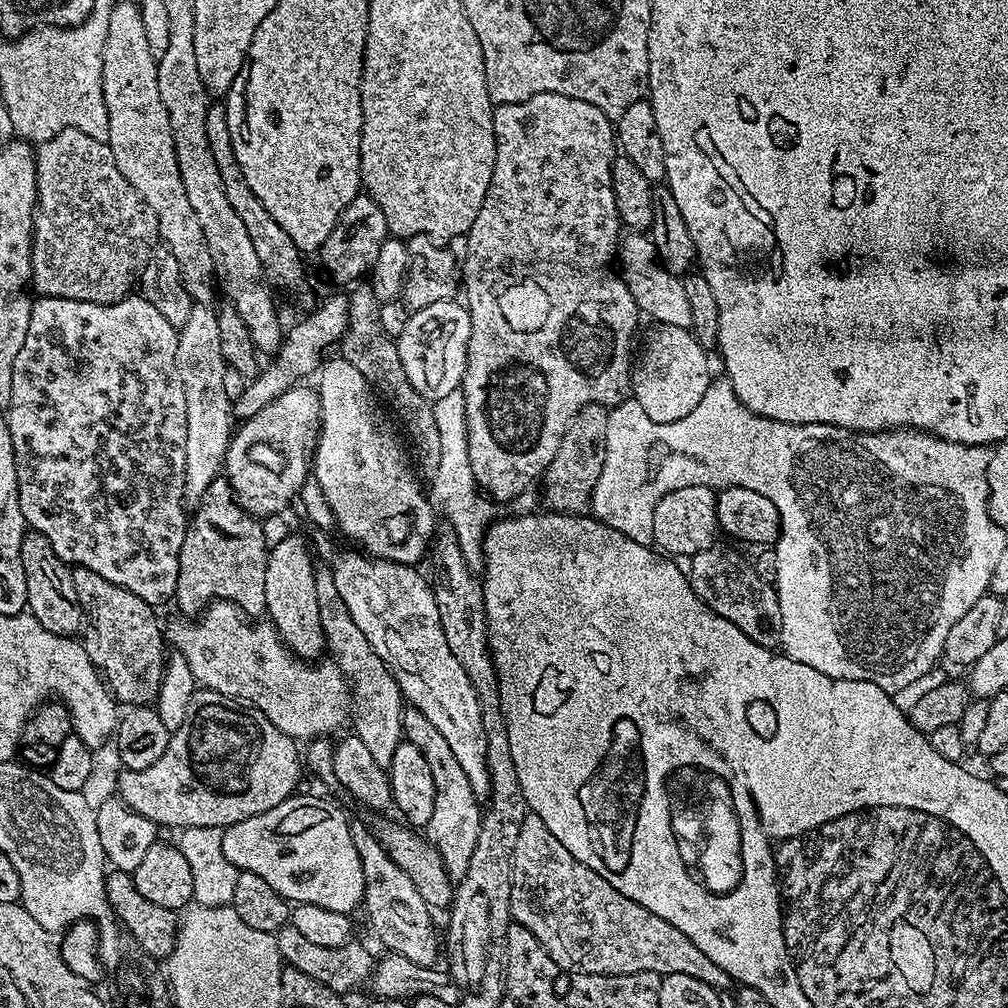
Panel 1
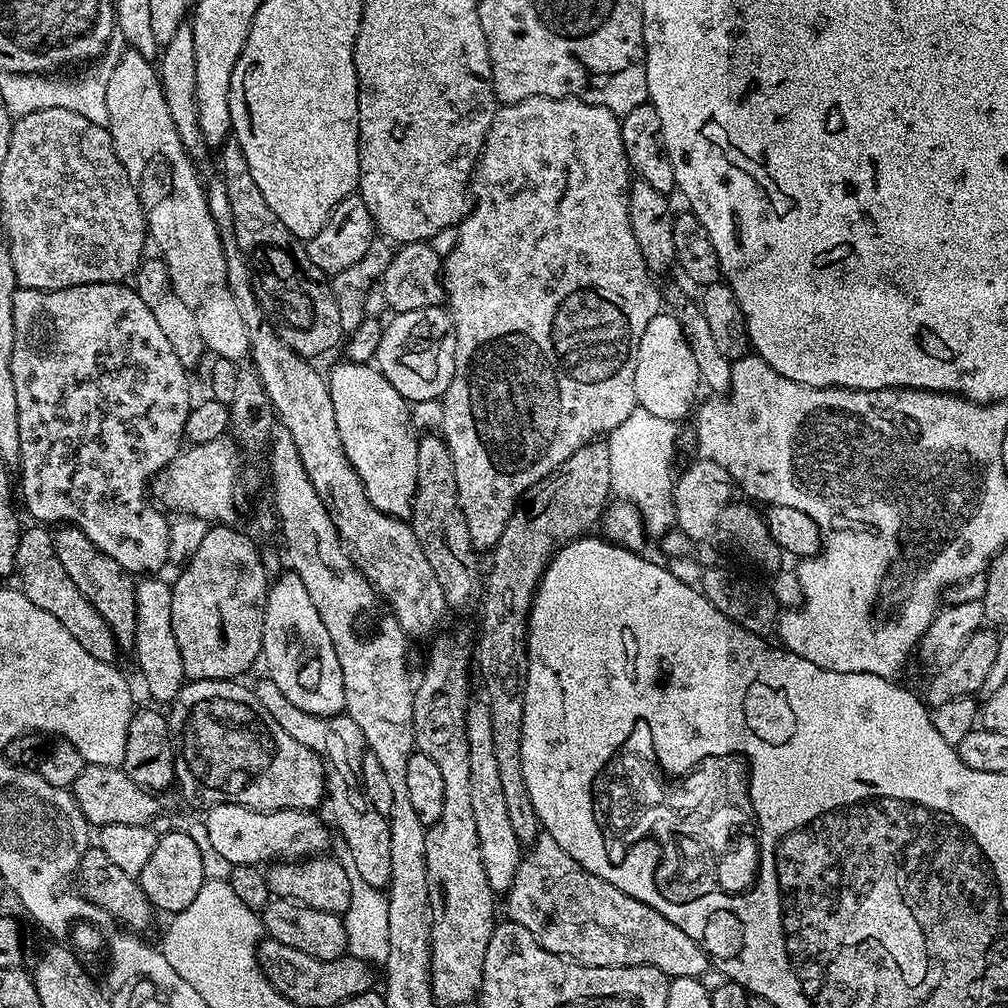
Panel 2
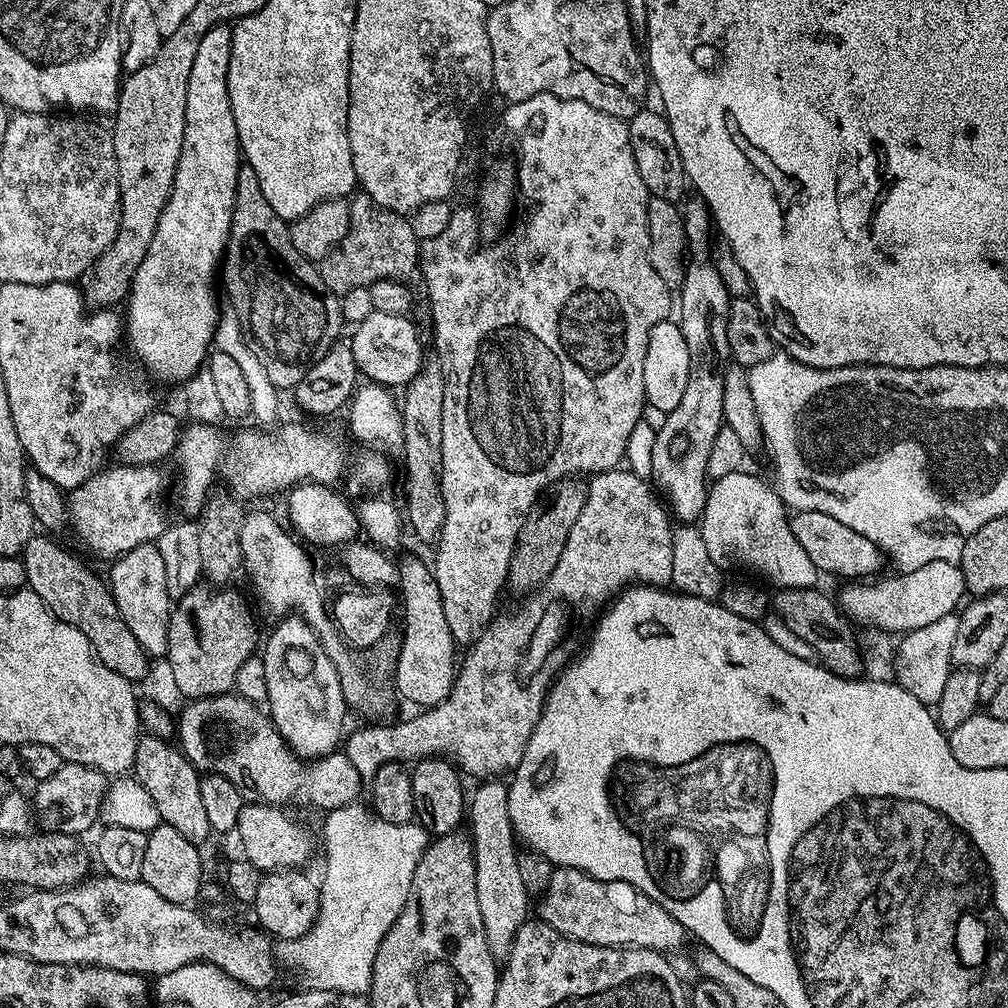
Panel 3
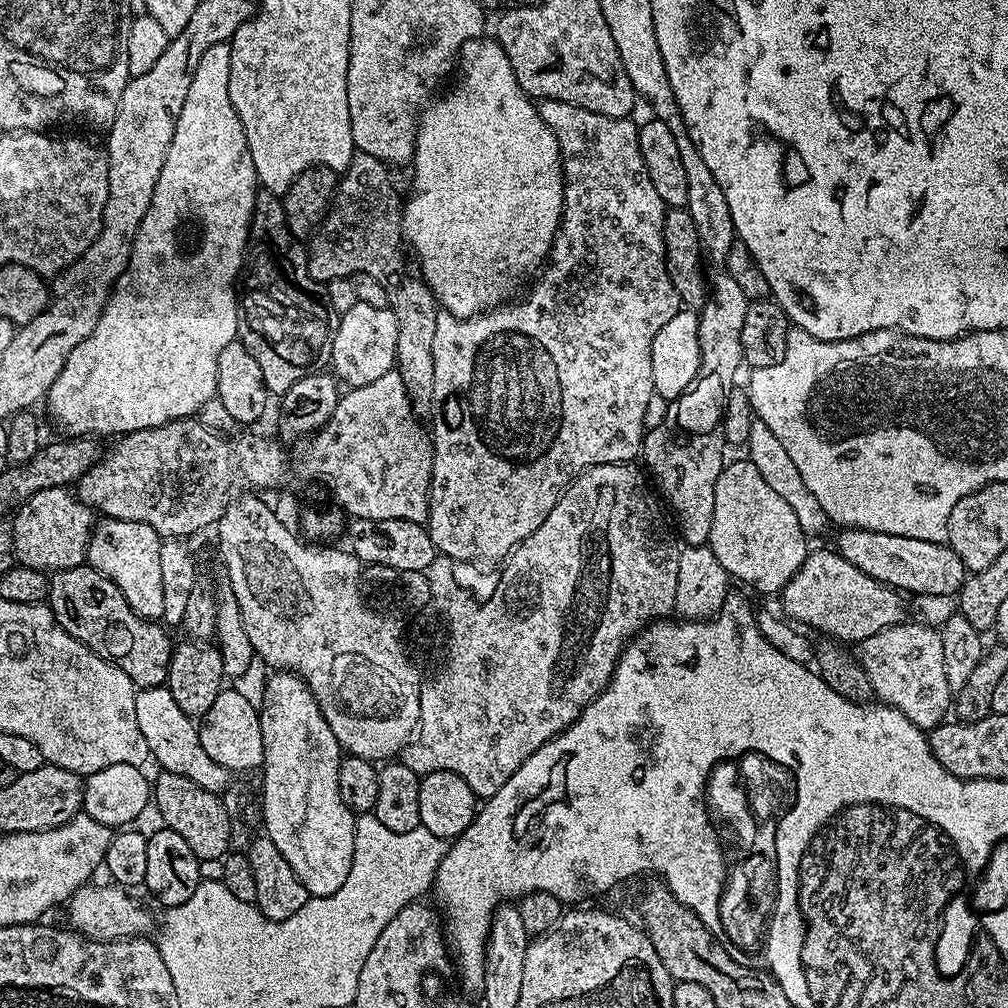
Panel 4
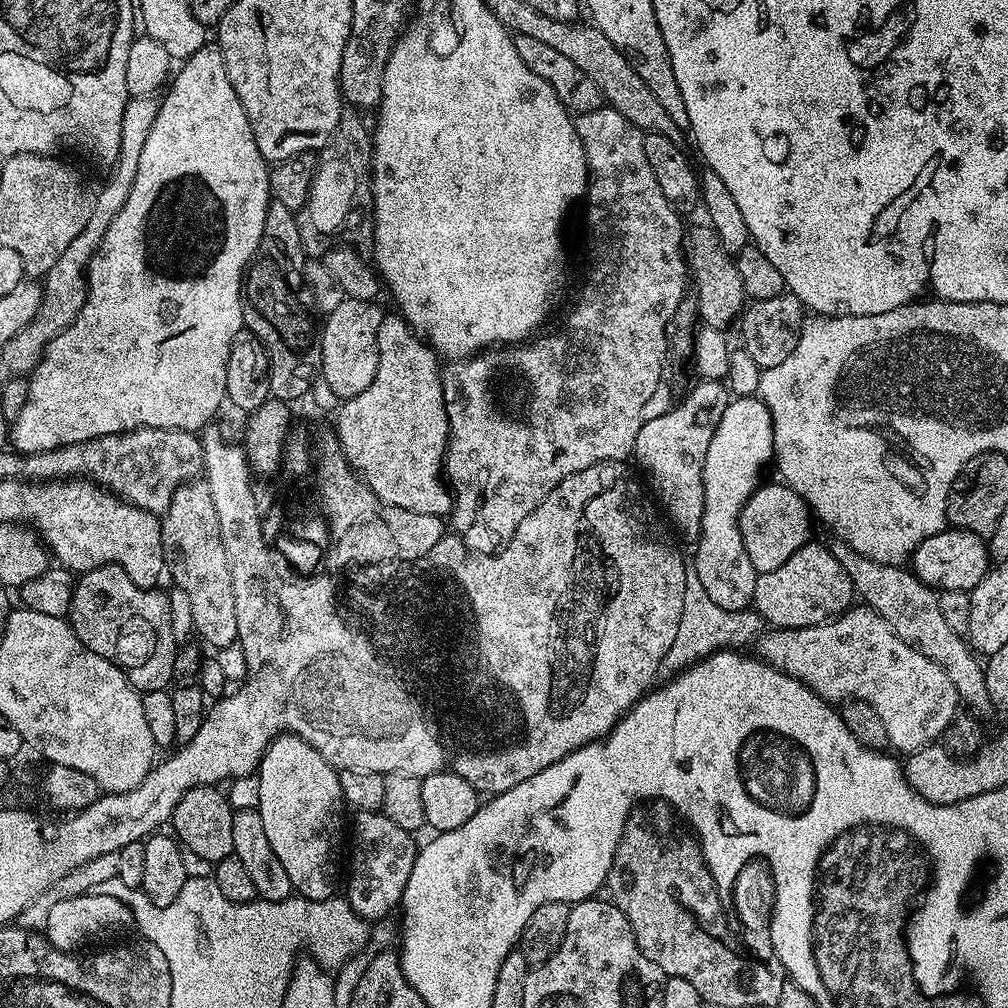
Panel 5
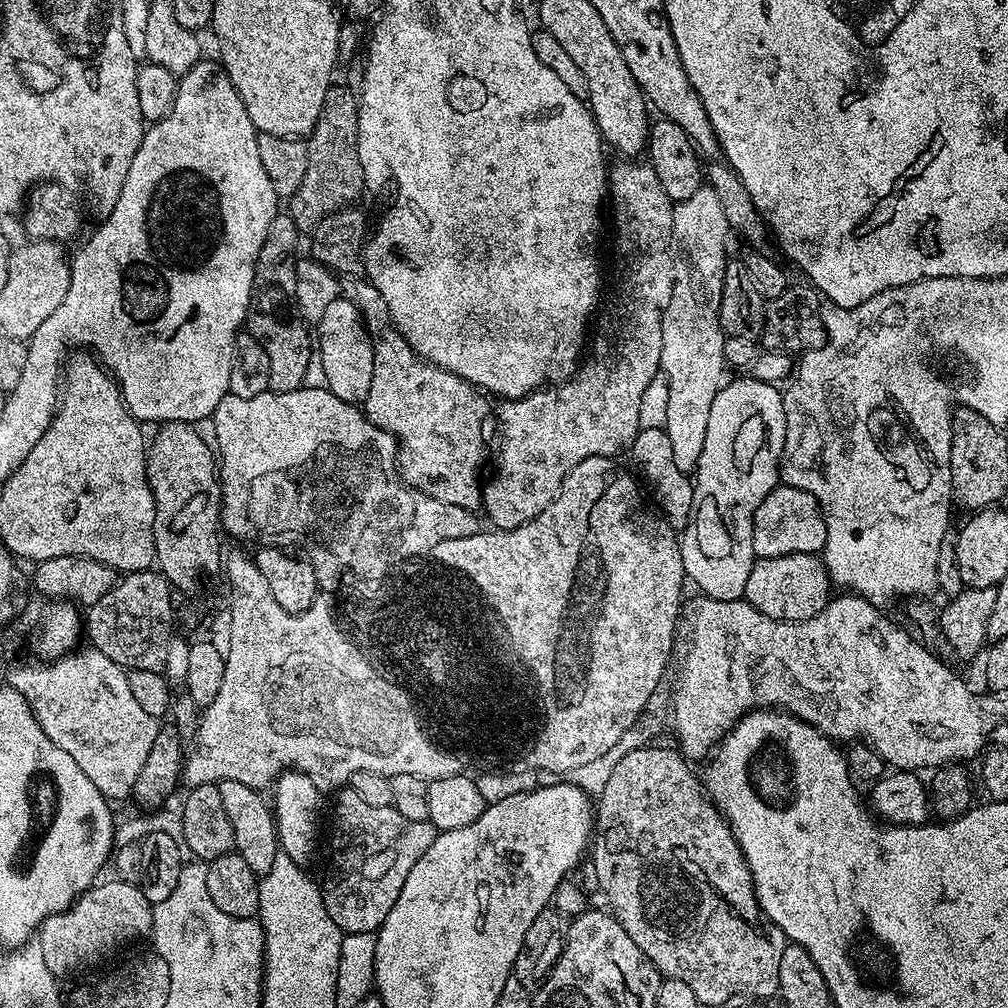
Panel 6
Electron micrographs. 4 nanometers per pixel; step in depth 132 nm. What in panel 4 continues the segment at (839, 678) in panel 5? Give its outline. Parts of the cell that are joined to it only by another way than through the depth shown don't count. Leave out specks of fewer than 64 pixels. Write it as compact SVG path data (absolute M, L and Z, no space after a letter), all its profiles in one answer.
M901 622L868 637L858 644L858 661L868 672L875 699L897 708L914 726L931 730L945 723L954 704L954 690L946 682L942 663L942 638L935 627Z

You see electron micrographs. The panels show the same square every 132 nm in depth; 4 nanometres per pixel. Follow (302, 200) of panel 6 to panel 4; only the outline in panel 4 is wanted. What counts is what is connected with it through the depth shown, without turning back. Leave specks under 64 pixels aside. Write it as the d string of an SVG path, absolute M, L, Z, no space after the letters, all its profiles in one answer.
M357 152L353 156L350 166L339 177L336 194L332 198L332 207L329 208L327 216L324 217L324 221L320 224L320 227L312 233L310 237L310 243L307 245L306 251L308 253L308 273L310 278L321 282L327 282L329 280L346 280L352 277L354 274L361 272L362 274L370 274L370 278L378 278L379 280L388 282L391 281L391 276L396 276L404 268L404 252L406 256L406 248L404 245L404 221L402 219L402 196L396 193L396 188L392 185L392 176L390 173L389 165L384 164L382 161L374 158L370 154L365 152Z

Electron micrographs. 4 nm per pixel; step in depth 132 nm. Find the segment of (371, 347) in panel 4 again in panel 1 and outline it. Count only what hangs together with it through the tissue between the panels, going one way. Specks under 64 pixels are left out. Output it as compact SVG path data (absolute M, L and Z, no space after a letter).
M424 308L412 312L396 341L399 361L402 362L406 378L410 379L414 390L423 397L435 402L461 387L468 357L469 338L456 332L456 336L452 336L452 344L448 344L448 320L424 320Z

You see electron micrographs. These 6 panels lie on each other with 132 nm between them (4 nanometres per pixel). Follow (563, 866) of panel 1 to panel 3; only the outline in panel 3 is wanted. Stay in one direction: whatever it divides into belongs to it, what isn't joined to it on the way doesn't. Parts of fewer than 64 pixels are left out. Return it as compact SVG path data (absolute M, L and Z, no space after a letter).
M557 867L550 878L550 886L546 886L538 904L539 919L558 930L560 936L583 944L607 948L645 948L672 954L686 940L681 924L638 888L621 880L599 880L577 868Z

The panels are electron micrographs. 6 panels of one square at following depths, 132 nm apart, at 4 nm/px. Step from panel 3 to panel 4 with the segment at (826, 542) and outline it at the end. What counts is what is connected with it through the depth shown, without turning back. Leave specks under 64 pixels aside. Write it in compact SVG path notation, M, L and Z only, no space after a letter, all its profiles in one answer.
M841 527L837 532L840 533L834 543L835 551L846 558L850 566L856 566L870 578L901 594L913 592L916 596L955 597L964 586L964 563L947 543L922 542L922 538L902 538L898 534L882 534L861 528Z

